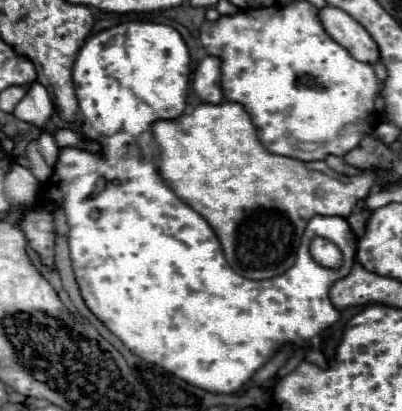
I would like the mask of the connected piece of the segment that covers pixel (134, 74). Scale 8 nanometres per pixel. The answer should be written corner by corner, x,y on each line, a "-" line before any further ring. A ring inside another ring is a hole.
124,22
90,38
82,46
74,62
74,88
82,114
80,136
98,142
100,152
62,148
54,172
40,186
36,208
30,212
22,212
22,218
18,218
16,224
24,232
30,248
42,258
42,264
54,266
54,244
50,244
50,254
40,252
40,222
54,222
52,214
62,208
70,226
68,242
72,268
80,294
90,312
114,336
118,336
132,354
164,368
166,372
172,372
192,386
208,392
232,394
240,390
284,342
292,342
296,346
308,344
308,358
324,368
326,358
318,350
318,332
326,330
340,318
340,312
332,306
328,298
328,290
338,278
344,278
352,270
356,236
344,218
314,216
304,230
296,264
292,266
292,270
288,270
288,274
282,274
280,278
272,278
268,282
252,282
238,276
226,264
222,246
214,230
204,218
200,218
200,214
196,214
188,204
176,198
176,194
166,186
156,168
158,152
154,150
152,124
160,118
180,118
180,114
184,112
190,74
188,64
190,54
182,36
166,24
-
314,236
322,236
342,250
344,266
340,270
322,268
310,258
308,246

